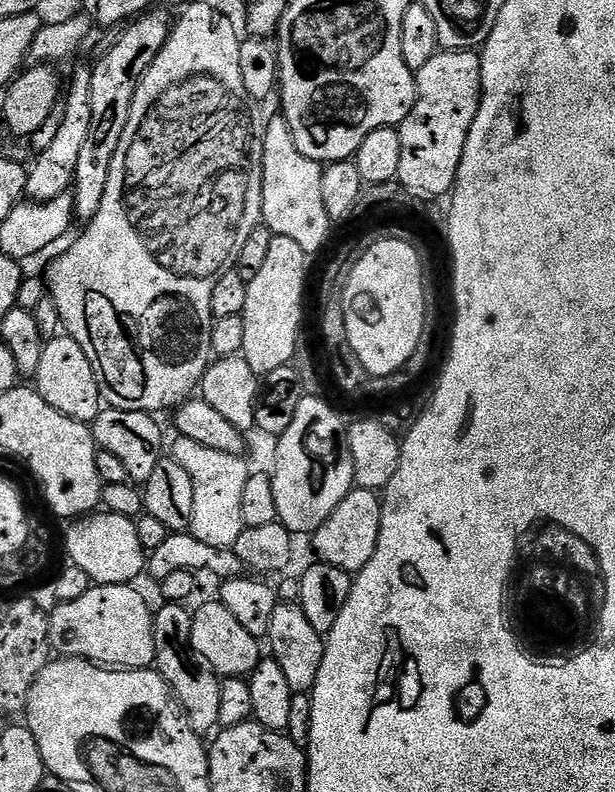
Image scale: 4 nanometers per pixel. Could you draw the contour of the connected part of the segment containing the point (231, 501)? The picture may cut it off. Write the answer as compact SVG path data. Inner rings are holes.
M177 435L175 439L170 452L171 459L176 460L194 482L192 536L198 538L198 542L206 542L206 546L232 549L234 542L238 542L238 534L242 534L245 528L242 522L242 493L250 474L247 459L244 456L222 454L222 450L202 446L194 442L194 438Z

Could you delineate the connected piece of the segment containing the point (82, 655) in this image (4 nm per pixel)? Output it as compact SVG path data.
M97 584L74 602L57 603L48 622L53 649L64 658L90 660L120 670L151 669L156 662L154 612L136 588L132 584Z

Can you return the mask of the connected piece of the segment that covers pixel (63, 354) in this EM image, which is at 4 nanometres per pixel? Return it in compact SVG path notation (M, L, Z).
M67 334L56 335L52 341L45 343L42 363L38 365L34 377L34 387L42 398L46 398L46 402L50 402L50 406L54 406L54 410L83 424L91 425L102 410L102 397L94 366L90 366L90 358L86 358L82 346L78 346L78 342L74 342Z

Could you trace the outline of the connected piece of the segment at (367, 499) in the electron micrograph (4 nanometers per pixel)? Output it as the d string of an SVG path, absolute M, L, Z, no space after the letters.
M353 487L342 502L338 502L338 510L322 522L322 526L311 537L312 548L316 551L315 559L322 564L338 566L350 573L358 573L374 558L374 546L378 546L378 534L382 526L382 500L379 495L365 488Z

